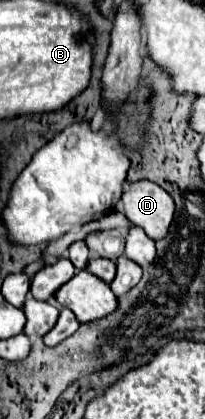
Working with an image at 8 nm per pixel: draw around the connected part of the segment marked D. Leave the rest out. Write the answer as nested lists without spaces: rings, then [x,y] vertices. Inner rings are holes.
[[[135,181],[121,201],[125,217],[129,217],[133,225],[141,227],[153,241],[169,235],[169,227],[175,219],[175,203],[157,183]]]

